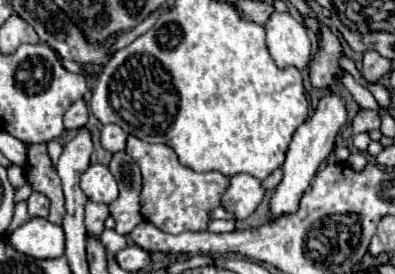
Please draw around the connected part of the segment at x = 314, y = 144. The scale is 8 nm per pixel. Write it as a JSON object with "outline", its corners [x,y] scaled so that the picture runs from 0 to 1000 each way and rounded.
{"outline":[[[833,343],[823,358],[813,358],[792,431],[782,445],[767,445],[752,482],[742,489],[742,511],[732,526],[732,547],[727,547],[727,577],[716,591],[716,650],[711,664],[701,672],[686,730],[681,730],[681,796],[686,803],[701,803],[711,788],[727,788],[727,781],[747,781],[752,759],[757,759],[757,730],[767,715],[767,701],[777,693],[777,679],[787,672],[792,642],[803,635],[813,591],[838,562],[843,547],[843,518],[848,518],[848,496],[858,482],[858,467],[873,453],[878,438],[878,409],[873,409],[873,372],[863,350],[853,343]]]}

